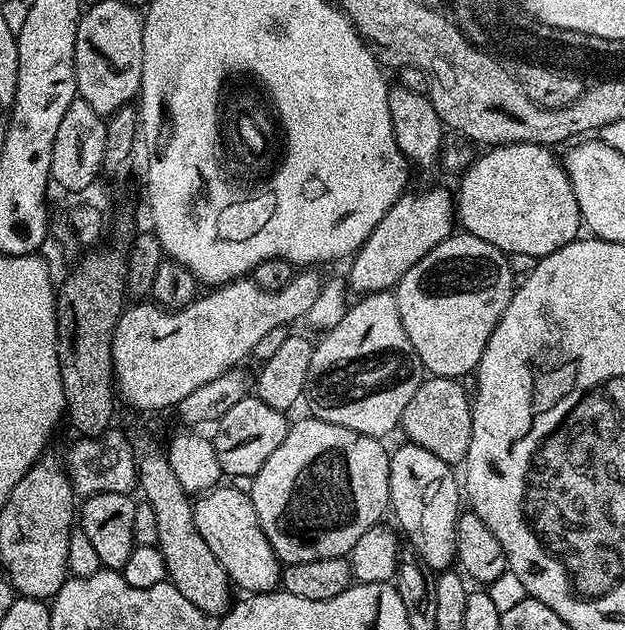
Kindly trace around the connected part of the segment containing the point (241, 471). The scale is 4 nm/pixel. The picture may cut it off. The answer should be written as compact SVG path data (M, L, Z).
M248 396L237 400L237 404L233 404L233 408L229 408L229 412L225 412L225 416L221 416L213 426L217 460L224 475L232 474L233 477L244 480L254 478L265 460L269 460L269 456L273 456L273 451L285 440L288 425L289 418L284 411L269 408L269 404L265 404L260 398Z

